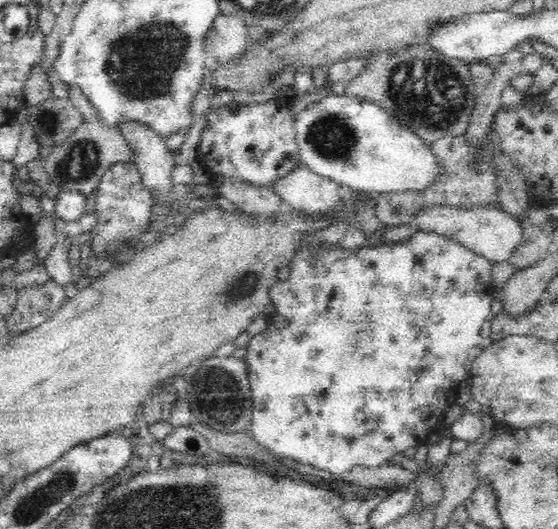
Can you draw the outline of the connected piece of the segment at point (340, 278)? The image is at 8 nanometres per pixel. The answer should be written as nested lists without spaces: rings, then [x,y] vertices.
[[[415,230],[409,239],[391,240],[387,244],[377,243],[374,246],[364,245],[361,248],[353,249],[352,251],[341,250],[341,249],[327,249],[325,244],[321,244],[319,247],[309,247],[306,250],[298,252],[298,258],[293,260],[293,267],[290,268],[287,280],[281,280],[277,286],[273,286],[273,300],[272,304],[276,305],[276,311],[271,315],[268,315],[270,325],[262,332],[262,334],[255,336],[251,342],[248,344],[246,352],[246,361],[248,362],[248,367],[250,368],[250,382],[251,391],[253,391],[253,418],[250,423],[250,428],[253,432],[253,438],[266,447],[271,453],[279,457],[287,457],[300,462],[301,464],[308,464],[309,466],[317,467],[327,472],[332,472],[333,474],[347,474],[353,468],[353,466],[379,466],[379,464],[389,462],[389,459],[399,453],[404,453],[408,448],[416,448],[430,435],[431,432],[438,430],[445,418],[443,412],[448,411],[453,405],[453,401],[450,400],[451,394],[455,393],[455,386],[463,380],[467,380],[471,377],[471,369],[475,359],[482,354],[483,349],[487,348],[493,343],[491,340],[491,322],[493,322],[493,312],[491,311],[491,302],[493,302],[492,293],[495,291],[496,287],[494,285],[493,278],[493,267],[494,261],[489,260],[486,256],[479,254],[478,252],[473,252],[470,248],[467,248],[461,240],[458,240],[455,236],[447,235],[447,233],[438,233],[431,230]]]

